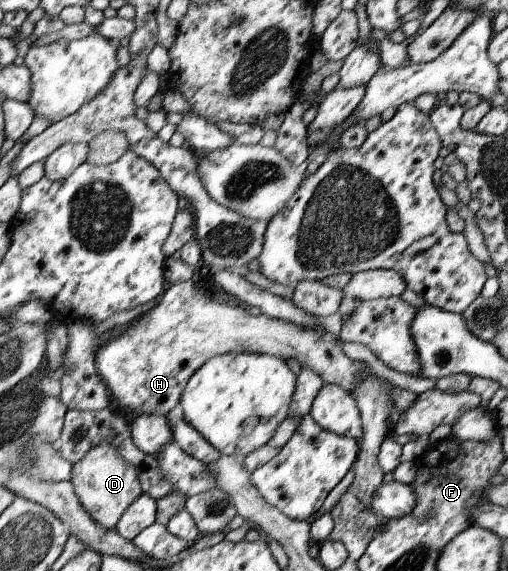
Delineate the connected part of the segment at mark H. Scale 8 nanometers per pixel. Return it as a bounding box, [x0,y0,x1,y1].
[95,279,369,416]

